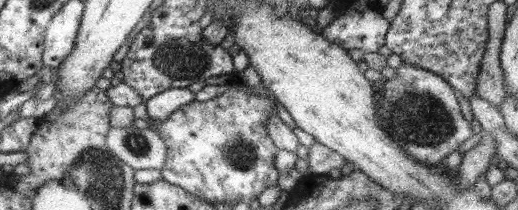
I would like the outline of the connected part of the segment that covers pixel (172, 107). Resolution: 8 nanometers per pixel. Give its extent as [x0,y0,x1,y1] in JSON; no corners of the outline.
[145,88,195,121]

